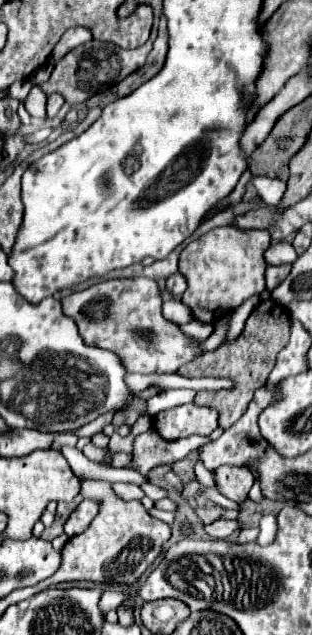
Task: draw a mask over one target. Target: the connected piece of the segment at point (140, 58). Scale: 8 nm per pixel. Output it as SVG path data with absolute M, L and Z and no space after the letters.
M153 25L149 41L145 45L137 47L137 49L131 49L131 51L121 49L115 43L103 43L103 41L97 41L97 39L91 39L89 43L83 43L83 45L75 47L61 61L57 61L57 65L55 65L55 69L51 73L51 79L47 83L43 83L41 89L47 95L59 93L71 105L85 103L89 97L93 97L97 93L103 93L105 87L109 89L109 87L117 85L127 75L131 75L133 71L143 67L145 61L147 61L147 55L151 53L151 47L153 47L155 39L157 39L157 25Z

